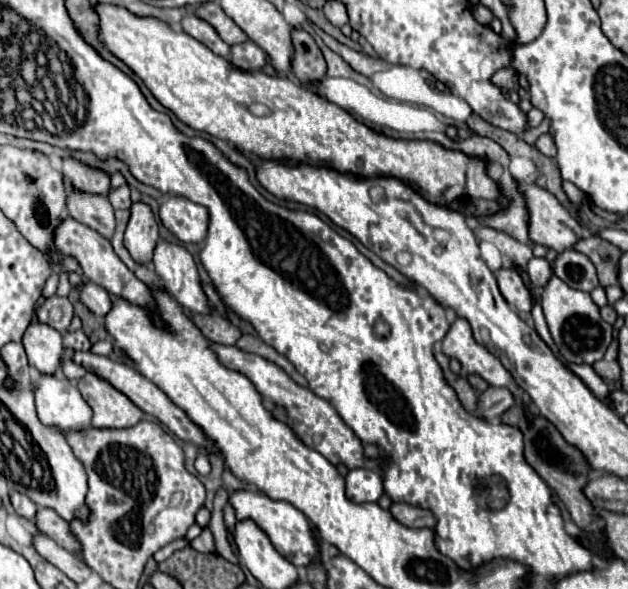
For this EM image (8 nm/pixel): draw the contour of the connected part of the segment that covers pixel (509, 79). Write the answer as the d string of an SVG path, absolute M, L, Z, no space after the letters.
M505 68L495 72L491 80L500 88L509 90L512 85L515 85L517 74L512 69Z

